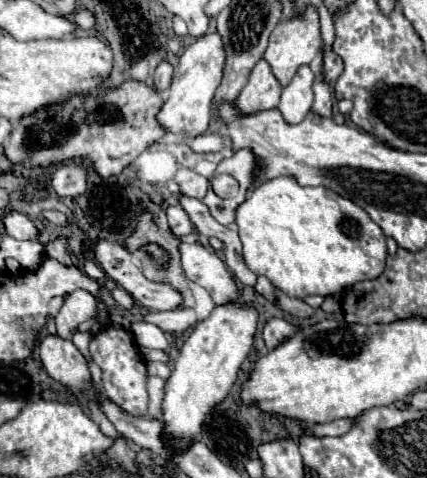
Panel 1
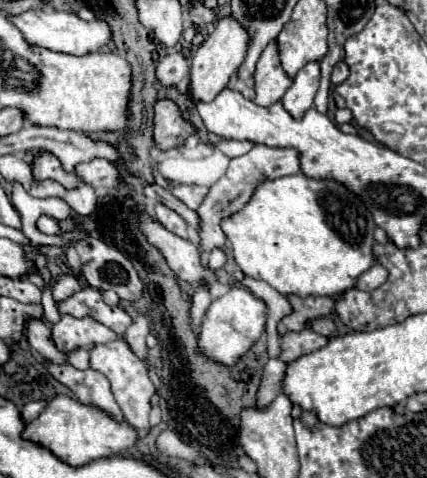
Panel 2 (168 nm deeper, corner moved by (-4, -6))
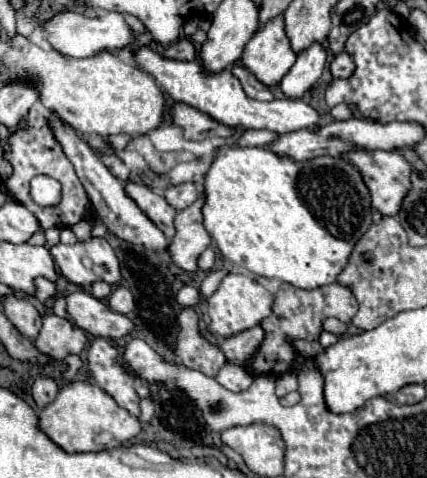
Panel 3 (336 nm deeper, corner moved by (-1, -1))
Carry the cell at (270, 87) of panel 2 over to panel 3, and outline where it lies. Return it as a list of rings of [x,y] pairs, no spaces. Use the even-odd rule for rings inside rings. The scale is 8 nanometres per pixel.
[[[282,16],[270,20],[260,32],[256,32],[242,54],[242,64],[268,88],[278,86],[294,62],[296,54],[286,38]]]

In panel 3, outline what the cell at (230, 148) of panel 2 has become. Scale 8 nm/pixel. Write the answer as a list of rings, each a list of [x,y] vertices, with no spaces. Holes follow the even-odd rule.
[[[248,130],[238,138],[238,146],[260,146],[264,148],[266,144],[270,144],[276,138],[276,134],[272,134],[270,130]]]

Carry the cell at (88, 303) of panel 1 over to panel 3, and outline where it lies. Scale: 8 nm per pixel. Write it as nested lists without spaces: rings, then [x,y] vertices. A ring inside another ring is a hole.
[[[44,316],[44,326],[36,338],[36,348],[56,360],[64,360],[68,354],[80,354],[88,342],[84,330],[60,316]]]

